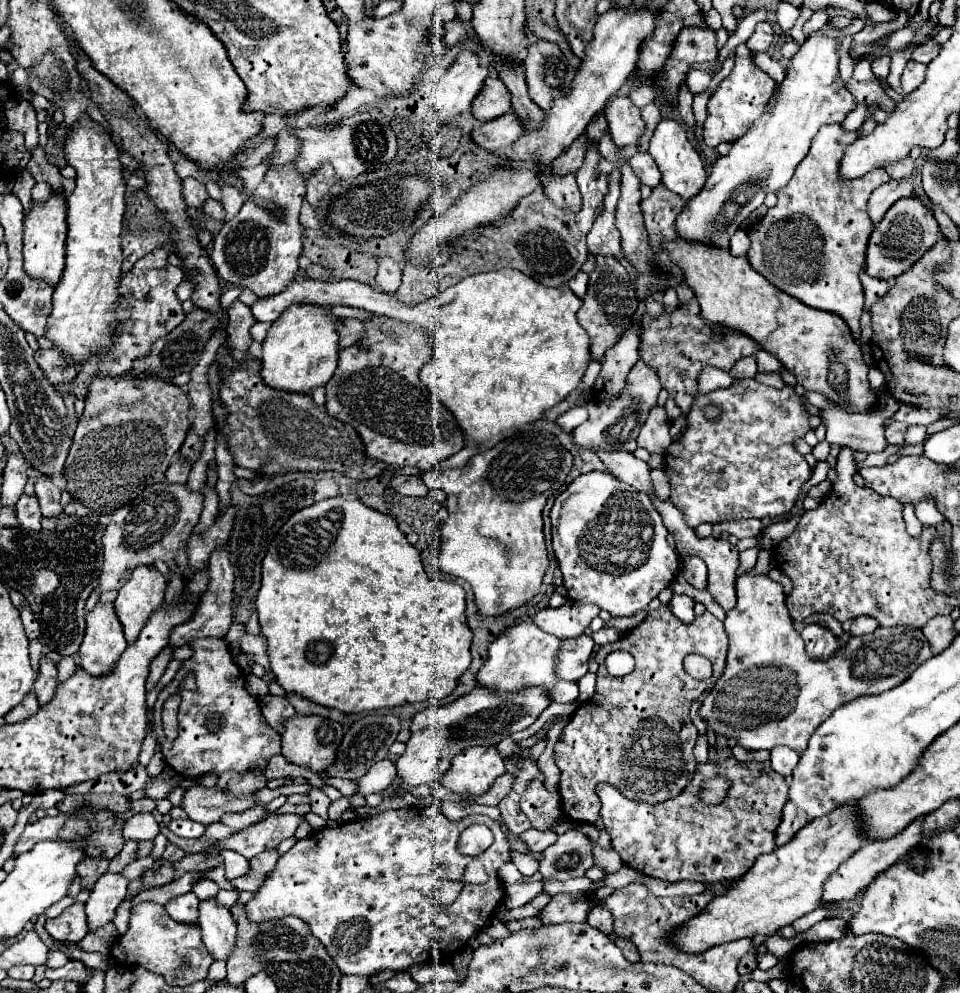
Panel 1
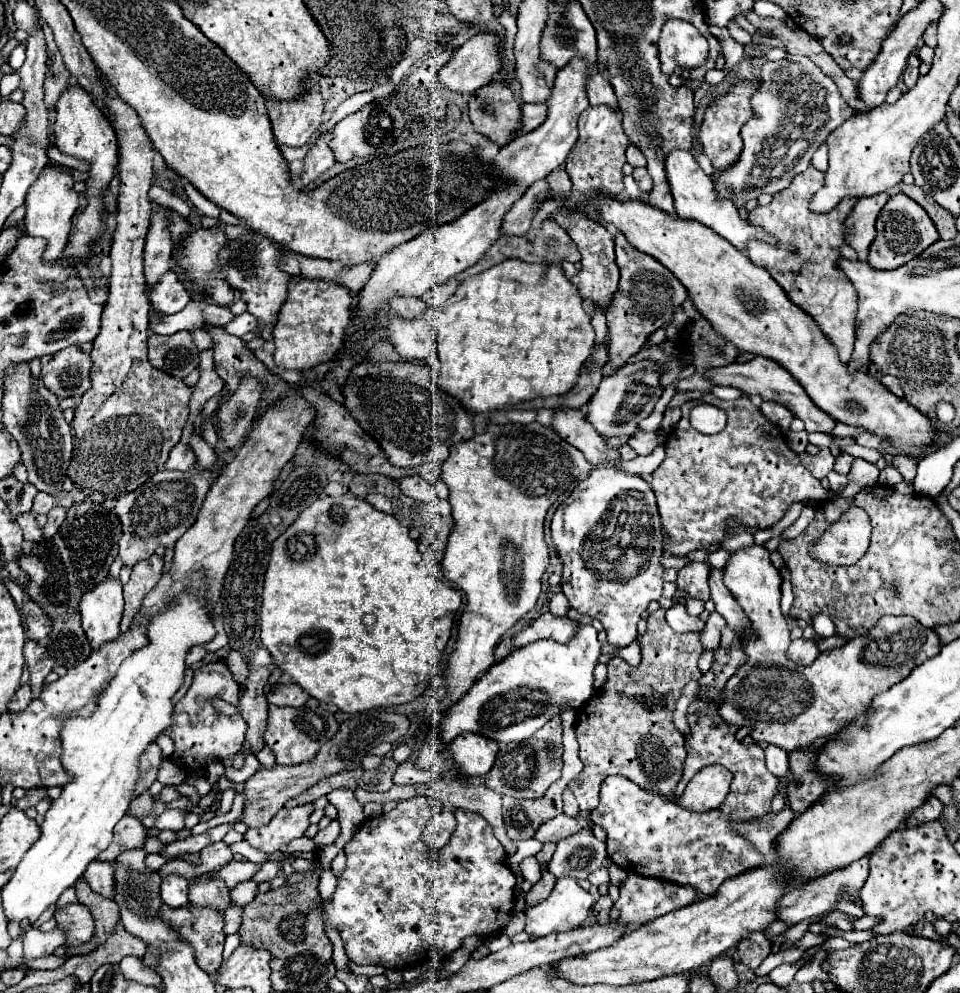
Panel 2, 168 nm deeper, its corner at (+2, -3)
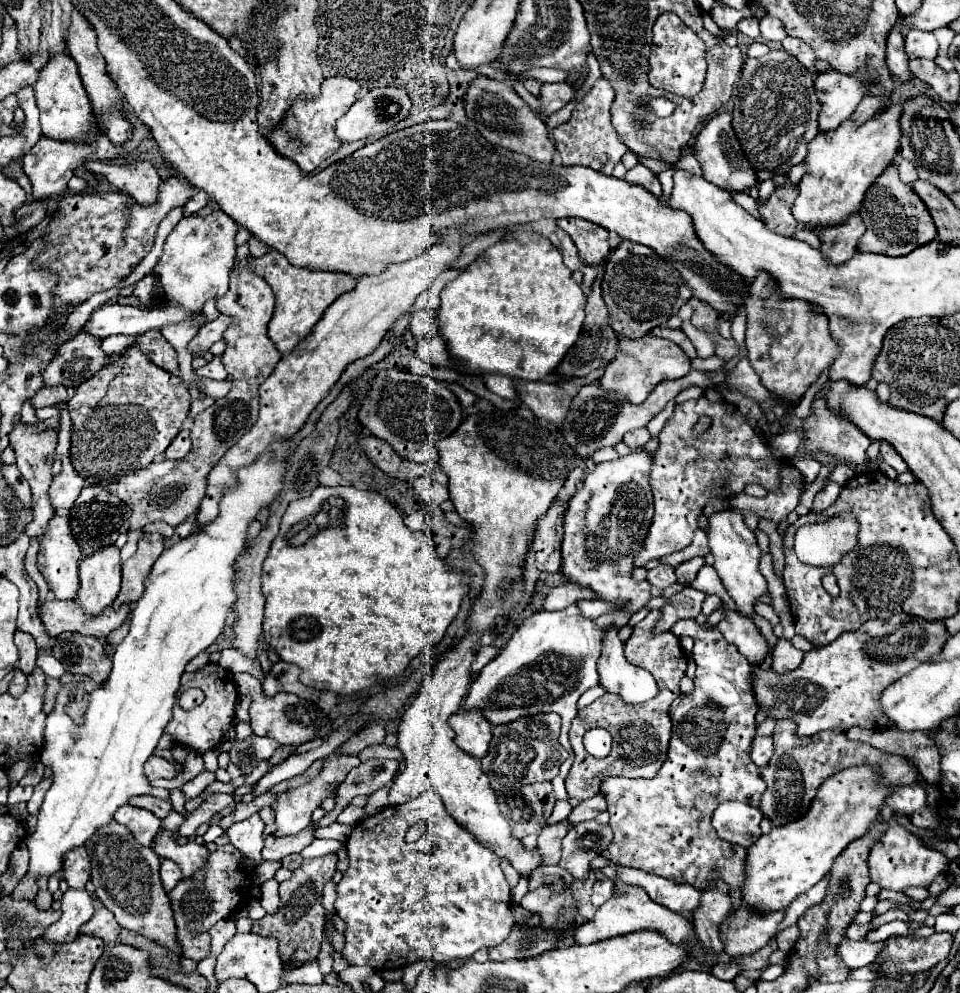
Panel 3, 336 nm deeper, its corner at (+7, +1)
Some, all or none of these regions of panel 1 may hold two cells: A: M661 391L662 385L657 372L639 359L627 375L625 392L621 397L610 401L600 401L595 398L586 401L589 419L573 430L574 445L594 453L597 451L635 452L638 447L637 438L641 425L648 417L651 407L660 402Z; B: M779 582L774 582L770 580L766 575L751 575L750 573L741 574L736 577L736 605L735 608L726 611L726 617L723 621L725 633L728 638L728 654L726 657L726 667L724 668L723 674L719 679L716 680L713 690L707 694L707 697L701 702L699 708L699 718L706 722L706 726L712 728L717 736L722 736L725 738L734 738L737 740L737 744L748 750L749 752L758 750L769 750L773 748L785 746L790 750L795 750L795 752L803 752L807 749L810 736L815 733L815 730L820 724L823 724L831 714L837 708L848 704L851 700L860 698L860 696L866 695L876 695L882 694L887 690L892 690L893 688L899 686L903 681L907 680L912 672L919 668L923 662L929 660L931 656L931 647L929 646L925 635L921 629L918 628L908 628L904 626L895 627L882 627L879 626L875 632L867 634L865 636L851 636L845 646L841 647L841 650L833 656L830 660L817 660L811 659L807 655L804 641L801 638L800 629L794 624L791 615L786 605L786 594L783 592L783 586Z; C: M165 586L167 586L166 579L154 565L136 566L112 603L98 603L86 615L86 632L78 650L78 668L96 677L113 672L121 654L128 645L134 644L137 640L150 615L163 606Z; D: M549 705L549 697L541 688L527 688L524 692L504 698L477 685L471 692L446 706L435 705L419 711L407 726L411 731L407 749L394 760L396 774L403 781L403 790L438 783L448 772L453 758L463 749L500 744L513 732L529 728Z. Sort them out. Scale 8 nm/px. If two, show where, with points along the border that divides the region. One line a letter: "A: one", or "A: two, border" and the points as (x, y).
A: one
B: one
C: two, border (112, 603), (120, 624), (127, 645)
D: one

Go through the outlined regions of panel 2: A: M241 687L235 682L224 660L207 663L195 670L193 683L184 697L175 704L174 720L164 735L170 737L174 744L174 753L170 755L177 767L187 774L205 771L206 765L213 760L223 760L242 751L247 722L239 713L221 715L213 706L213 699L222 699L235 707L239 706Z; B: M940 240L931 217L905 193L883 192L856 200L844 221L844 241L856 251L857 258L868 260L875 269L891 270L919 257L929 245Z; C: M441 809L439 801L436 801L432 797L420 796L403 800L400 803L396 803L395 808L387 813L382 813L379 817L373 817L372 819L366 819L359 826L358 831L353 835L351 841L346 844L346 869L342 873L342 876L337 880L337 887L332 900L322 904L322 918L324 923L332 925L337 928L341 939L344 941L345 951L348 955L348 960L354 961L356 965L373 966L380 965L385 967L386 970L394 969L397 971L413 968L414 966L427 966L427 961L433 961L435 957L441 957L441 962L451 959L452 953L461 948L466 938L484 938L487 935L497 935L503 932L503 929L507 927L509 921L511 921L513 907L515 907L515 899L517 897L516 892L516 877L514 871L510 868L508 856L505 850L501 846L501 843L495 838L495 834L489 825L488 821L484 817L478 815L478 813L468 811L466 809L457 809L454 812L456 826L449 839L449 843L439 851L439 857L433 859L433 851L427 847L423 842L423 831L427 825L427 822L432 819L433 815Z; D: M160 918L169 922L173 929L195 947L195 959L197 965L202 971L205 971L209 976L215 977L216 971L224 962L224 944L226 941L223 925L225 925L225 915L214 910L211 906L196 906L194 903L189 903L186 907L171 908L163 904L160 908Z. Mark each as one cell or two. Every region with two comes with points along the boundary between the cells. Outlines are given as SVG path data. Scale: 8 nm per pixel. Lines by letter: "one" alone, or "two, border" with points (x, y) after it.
A: one
B: two, border (891, 193), (876, 217), (874, 225), (875, 236), (869, 243), (867, 250), (868, 259)
C: one
D: one

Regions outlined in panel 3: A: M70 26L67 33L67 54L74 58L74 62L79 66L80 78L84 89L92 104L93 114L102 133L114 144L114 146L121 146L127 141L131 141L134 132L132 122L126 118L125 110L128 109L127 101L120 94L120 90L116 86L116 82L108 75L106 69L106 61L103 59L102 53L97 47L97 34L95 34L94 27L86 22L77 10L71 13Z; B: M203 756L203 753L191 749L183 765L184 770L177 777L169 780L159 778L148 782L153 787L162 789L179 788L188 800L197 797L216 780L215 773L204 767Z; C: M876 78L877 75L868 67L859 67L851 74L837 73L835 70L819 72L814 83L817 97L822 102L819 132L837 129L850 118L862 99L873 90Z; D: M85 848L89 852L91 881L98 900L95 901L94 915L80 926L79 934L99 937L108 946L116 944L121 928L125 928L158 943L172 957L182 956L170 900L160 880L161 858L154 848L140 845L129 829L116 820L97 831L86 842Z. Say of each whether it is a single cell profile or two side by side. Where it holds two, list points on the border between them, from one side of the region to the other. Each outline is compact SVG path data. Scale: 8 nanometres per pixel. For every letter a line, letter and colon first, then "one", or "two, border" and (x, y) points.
A: one
B: two, border (205, 769), (188, 780), (181, 788)
C: one
D: two, border (98, 900), (108, 909), (121, 927)

